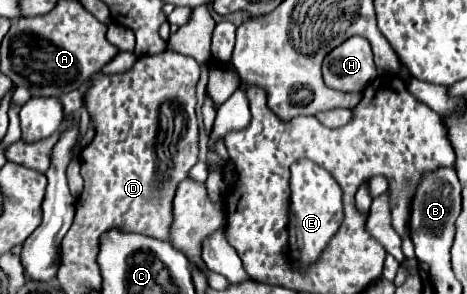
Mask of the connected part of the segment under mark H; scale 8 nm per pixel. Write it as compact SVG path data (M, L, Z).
M362 36L348 38L336 46L322 62L326 86L340 92L360 92L376 78L370 42Z

